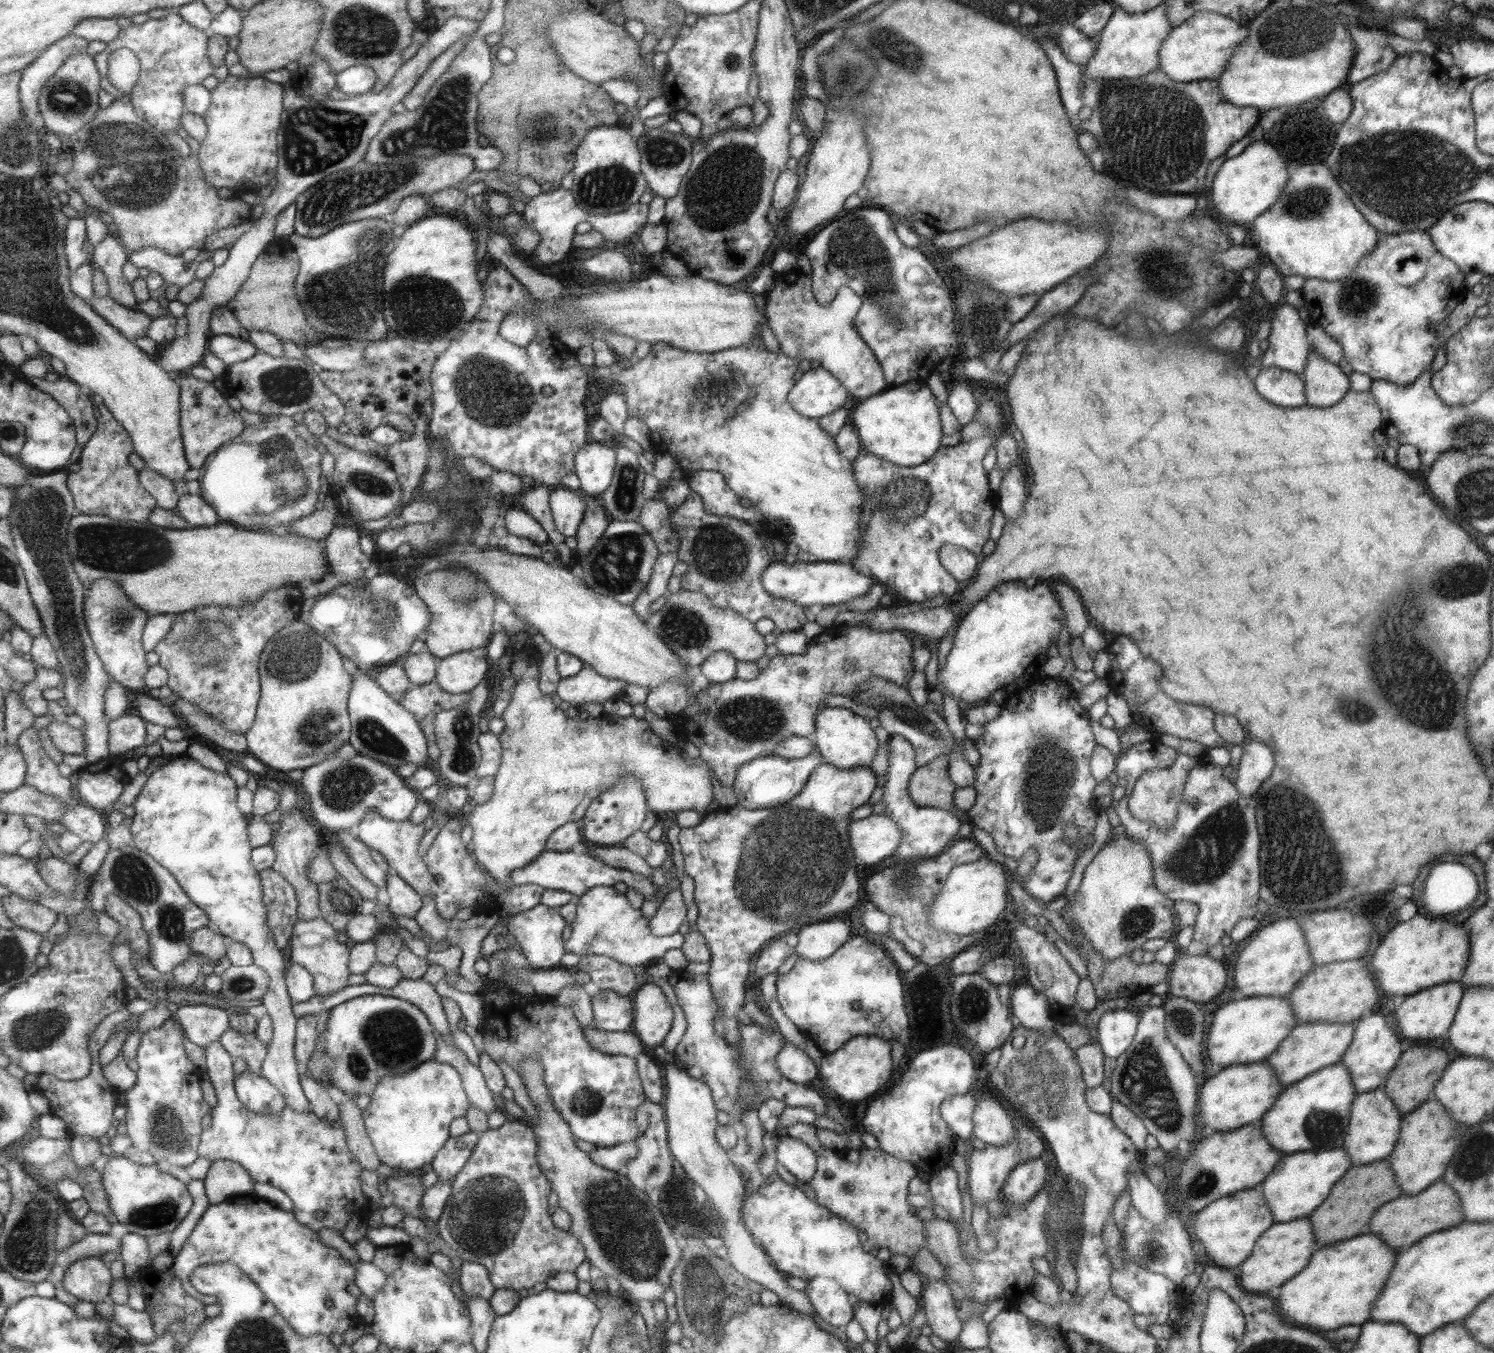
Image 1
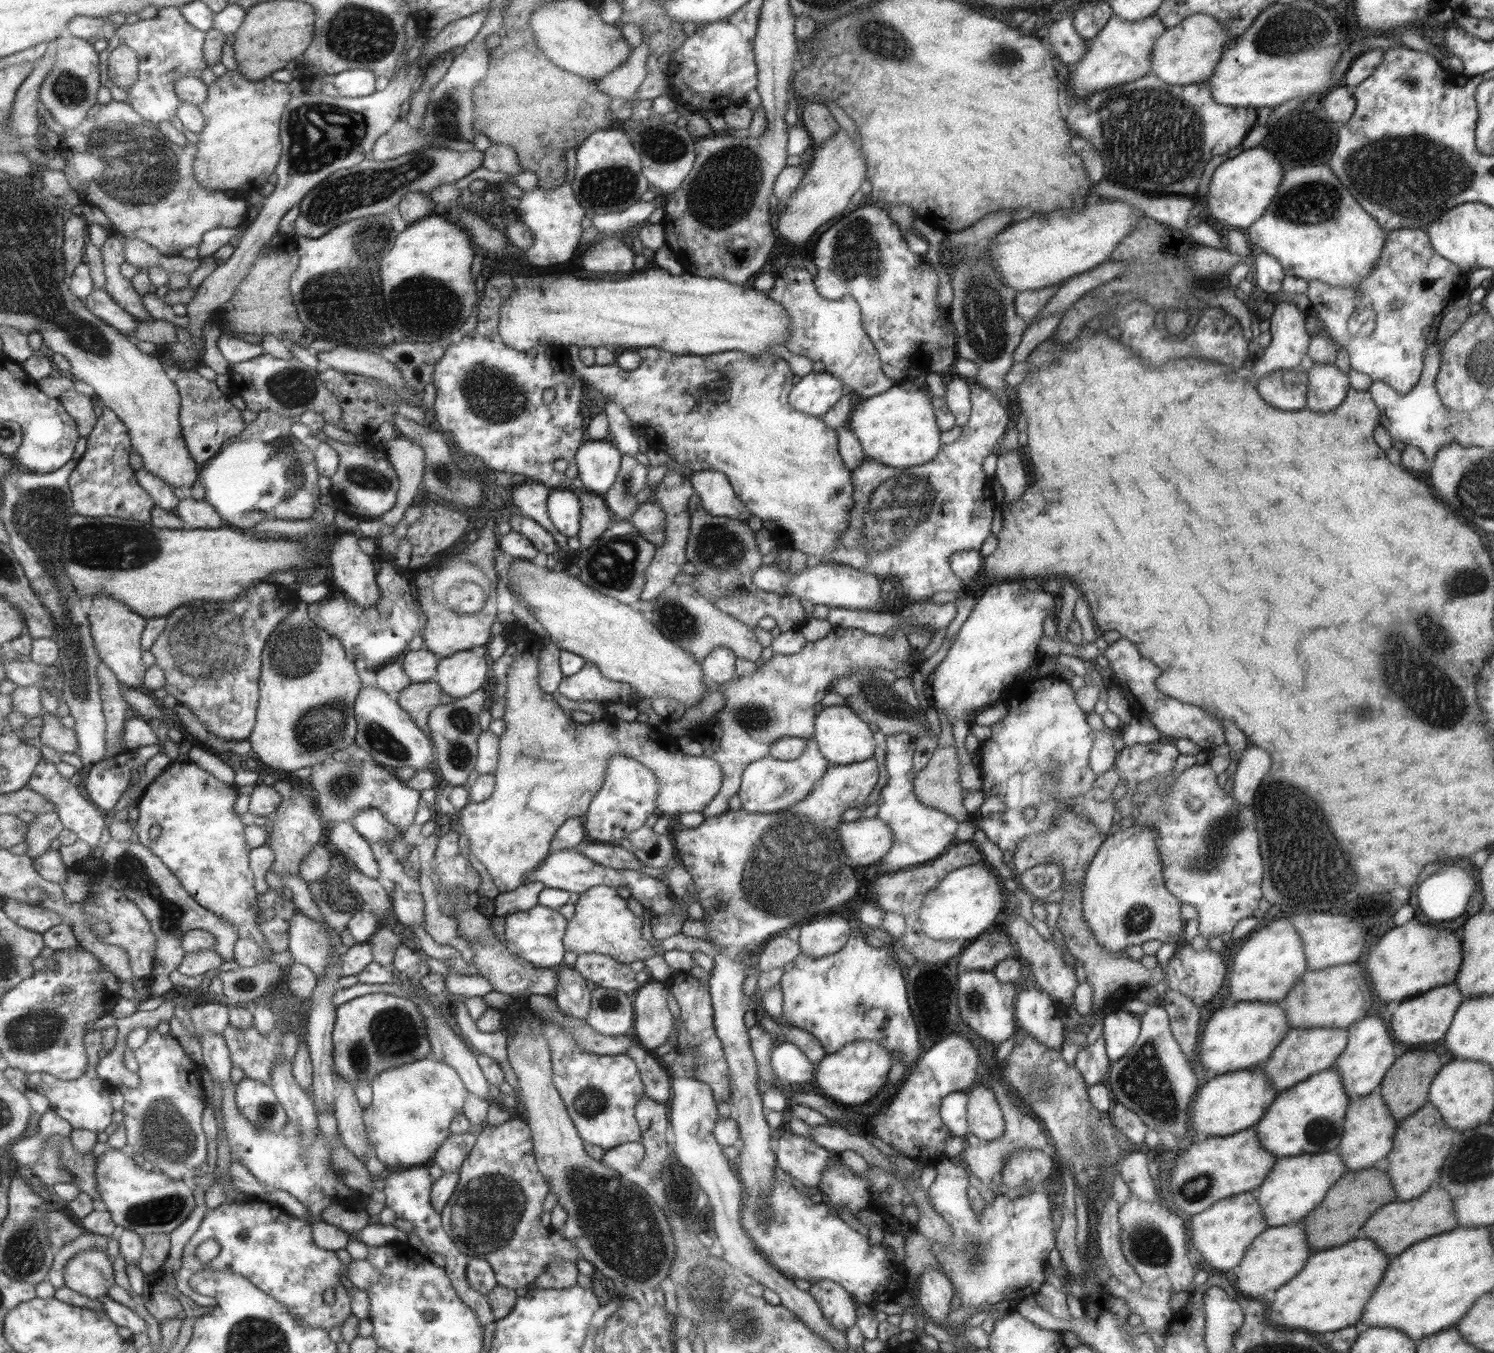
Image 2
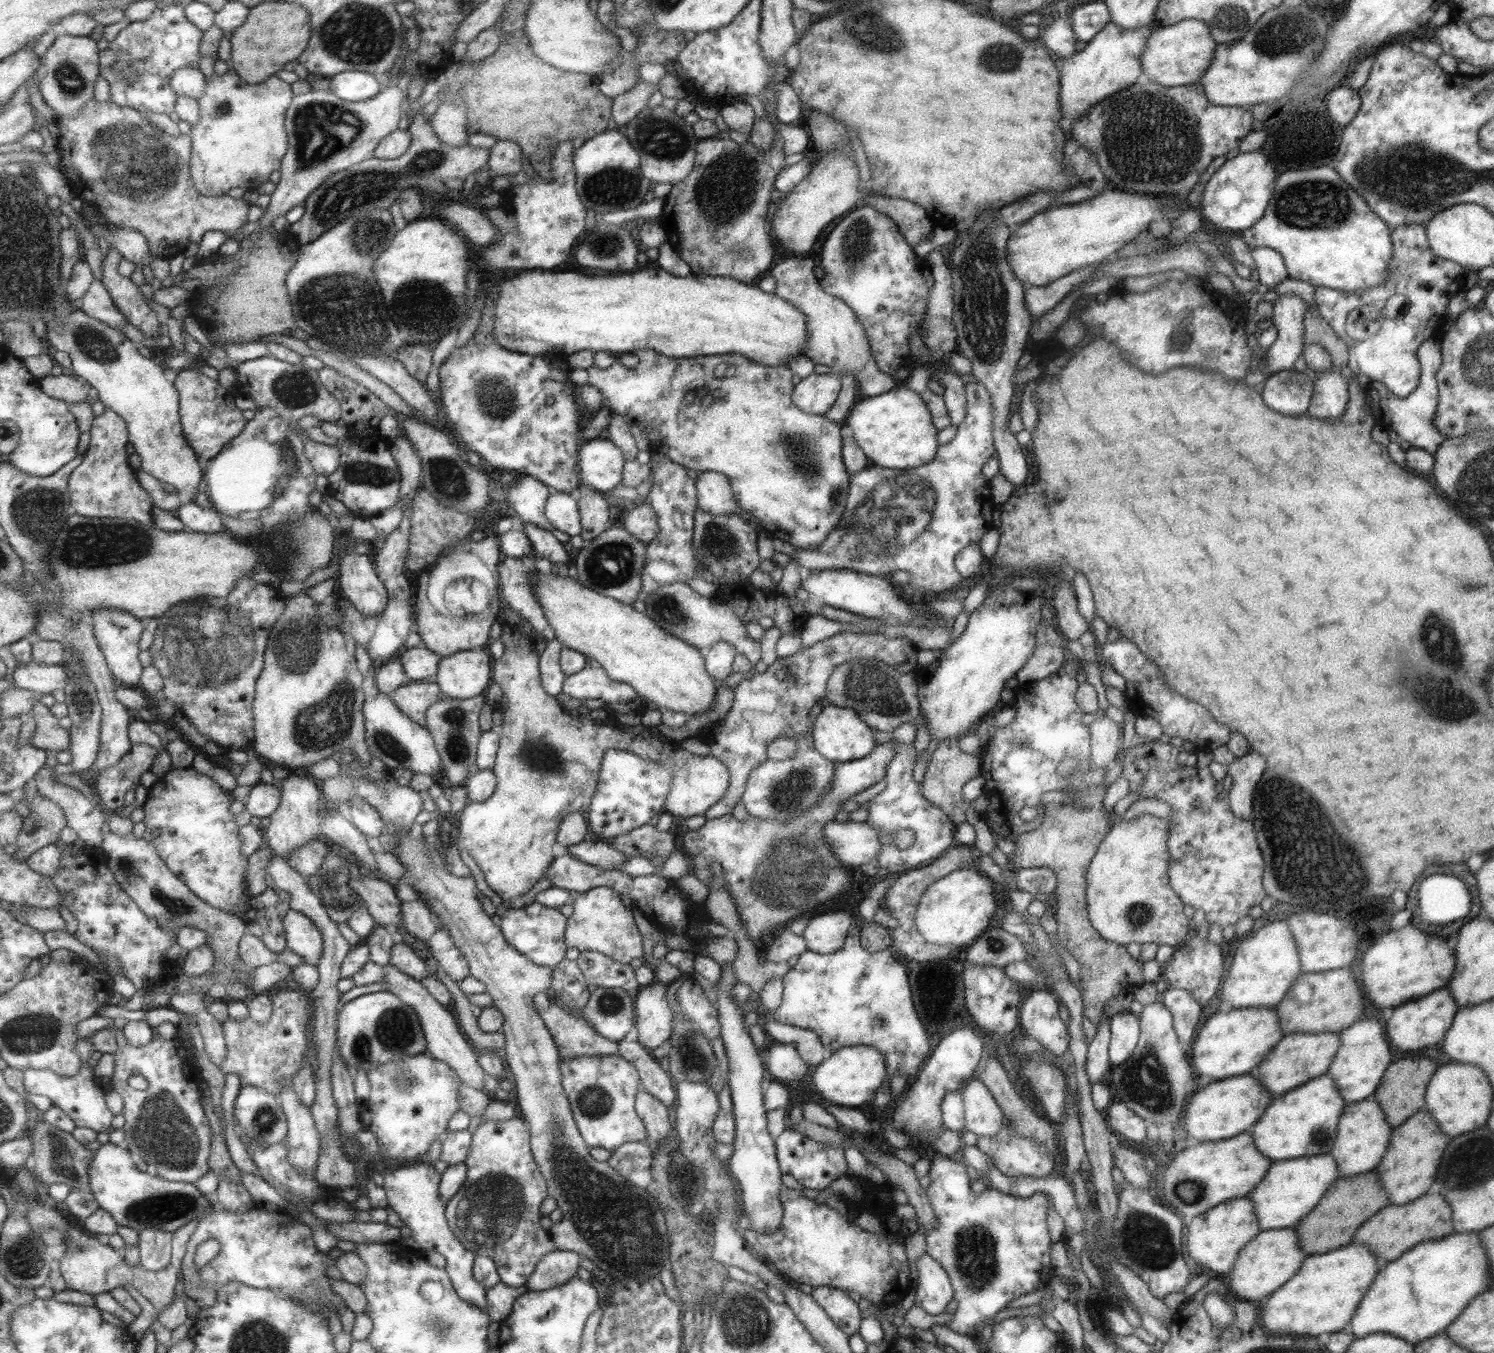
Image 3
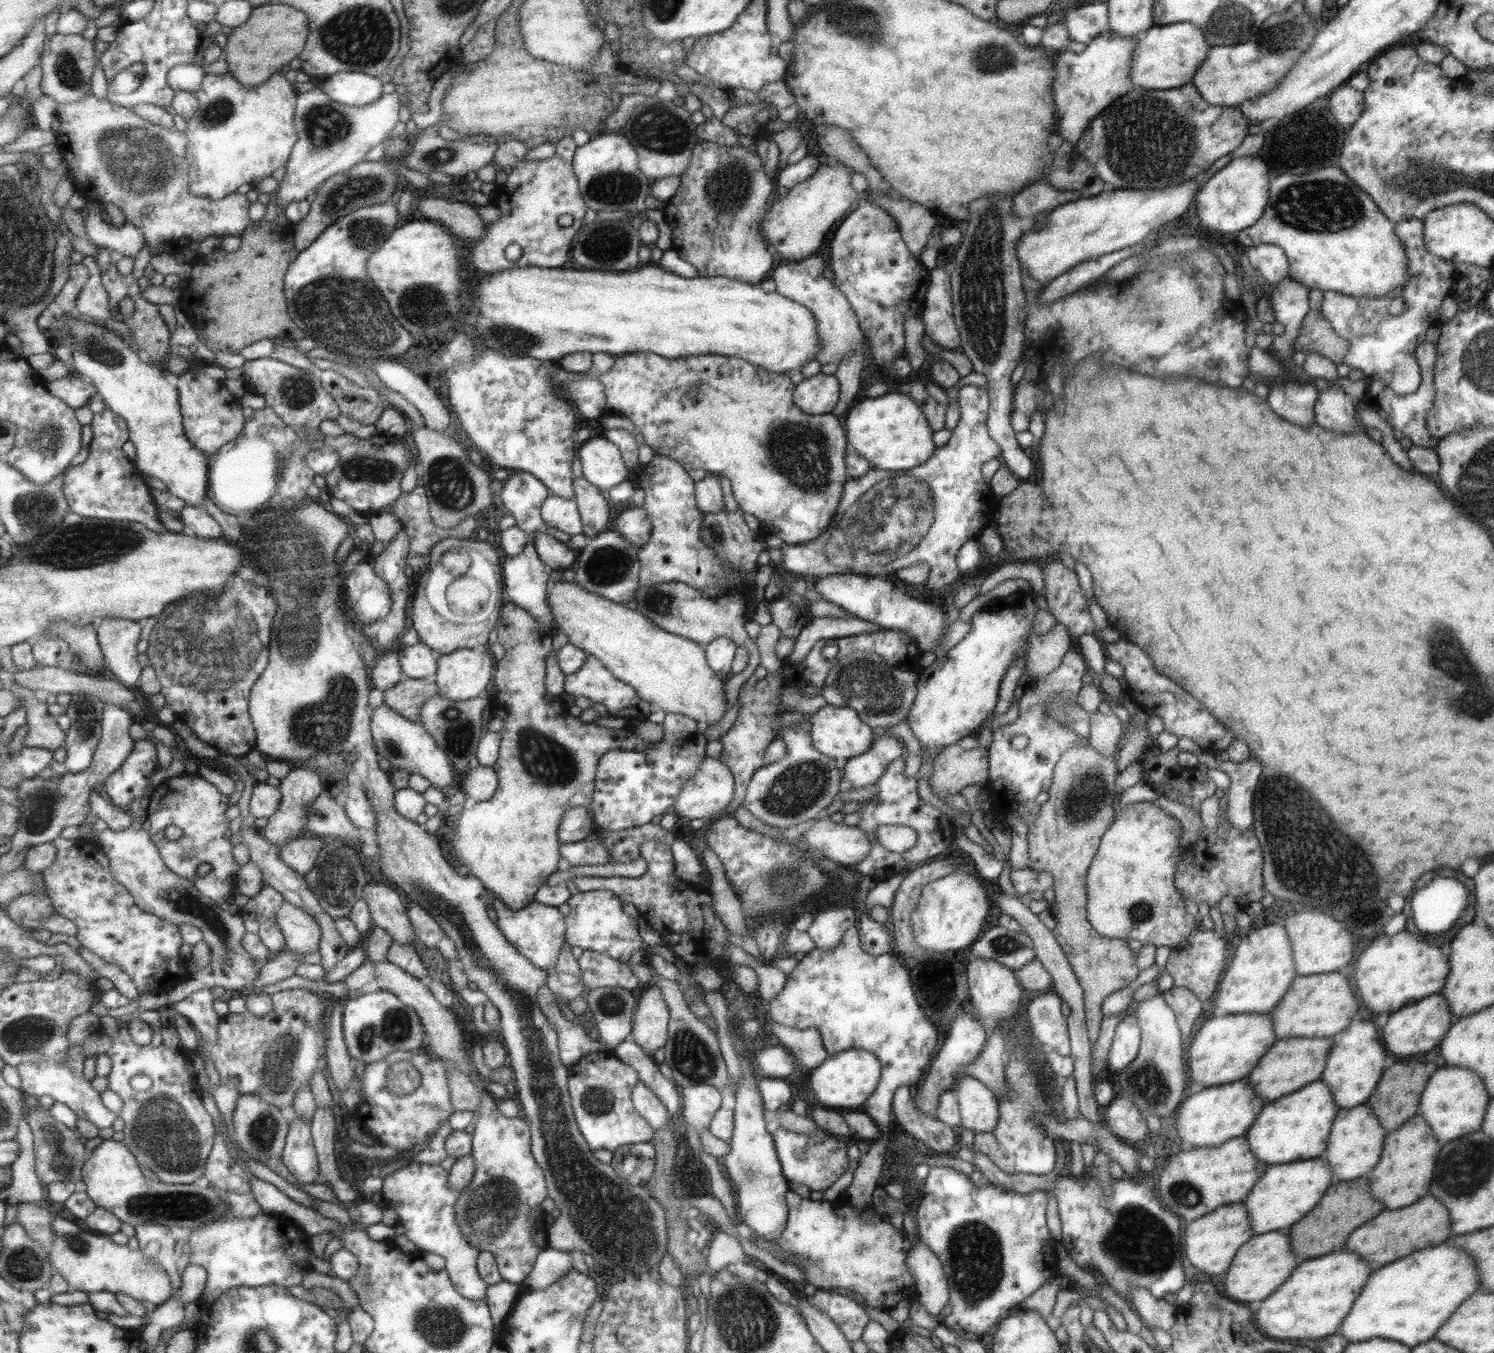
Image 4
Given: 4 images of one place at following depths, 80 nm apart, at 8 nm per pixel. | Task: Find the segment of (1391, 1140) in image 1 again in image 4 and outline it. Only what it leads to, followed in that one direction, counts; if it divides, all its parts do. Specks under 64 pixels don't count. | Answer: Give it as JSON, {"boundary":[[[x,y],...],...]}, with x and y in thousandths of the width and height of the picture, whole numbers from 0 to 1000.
{"boundary":[[[911,815],[906,819],[897,819],[891,830],[888,851],[886,856],[890,860],[892,873],[907,872],[923,859],[928,835],[920,828],[919,820],[916,817]]]}

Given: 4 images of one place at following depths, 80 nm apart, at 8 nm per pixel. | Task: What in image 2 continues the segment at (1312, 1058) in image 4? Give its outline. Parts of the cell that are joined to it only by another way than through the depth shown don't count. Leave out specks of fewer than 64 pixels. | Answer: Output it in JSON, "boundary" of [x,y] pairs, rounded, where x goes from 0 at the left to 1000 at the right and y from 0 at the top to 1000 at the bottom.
{"boundary":[[[863,760],[859,769],[851,778],[849,783],[844,787],[848,798],[852,801],[855,807],[868,802],[885,791],[888,791],[895,784],[902,769],[901,760]]]}

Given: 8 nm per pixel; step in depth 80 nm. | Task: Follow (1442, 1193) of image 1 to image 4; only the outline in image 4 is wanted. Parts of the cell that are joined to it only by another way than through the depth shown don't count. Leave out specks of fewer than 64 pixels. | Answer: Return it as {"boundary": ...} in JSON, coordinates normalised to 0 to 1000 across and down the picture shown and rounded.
{"boundary":[[[956,882],[946,888],[944,891],[940,891],[938,894],[926,894],[912,906],[907,908],[902,916],[902,922],[908,925],[913,932],[919,936],[932,933],[946,924],[954,921],[961,921],[967,917],[971,912],[970,905],[970,896],[966,890],[963,890]]]}

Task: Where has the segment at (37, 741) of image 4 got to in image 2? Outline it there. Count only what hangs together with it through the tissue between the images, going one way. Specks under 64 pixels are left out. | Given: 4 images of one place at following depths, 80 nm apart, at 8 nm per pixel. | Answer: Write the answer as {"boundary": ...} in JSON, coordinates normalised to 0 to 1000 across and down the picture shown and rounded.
{"boundary":[[[30,525],[27,531],[29,531],[29,540],[25,546],[26,549],[34,551],[40,557],[49,557],[53,554],[53,545],[50,539],[43,537],[40,531],[34,529]]]}

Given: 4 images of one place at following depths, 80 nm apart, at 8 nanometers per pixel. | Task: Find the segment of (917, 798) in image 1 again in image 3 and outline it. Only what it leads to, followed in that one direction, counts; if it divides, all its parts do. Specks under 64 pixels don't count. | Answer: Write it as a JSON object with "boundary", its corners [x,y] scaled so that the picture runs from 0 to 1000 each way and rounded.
{"boundary":[[[633,545],[627,549],[618,569],[618,575],[614,579],[616,588],[624,596],[629,596],[640,610],[647,608],[647,593],[645,590],[644,579],[657,571],[656,555],[646,557],[642,554],[641,548],[639,545]]]}

